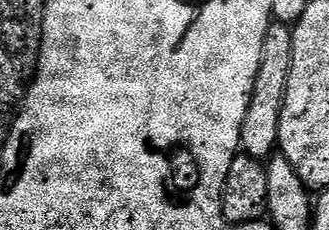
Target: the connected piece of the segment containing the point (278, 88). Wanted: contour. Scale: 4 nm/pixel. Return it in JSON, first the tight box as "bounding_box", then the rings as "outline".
{"bounding_box":[240,23,293,159],"outline":[[[272,23],[264,35],[260,71],[256,71],[256,83],[252,91],[252,99],[248,103],[248,115],[244,115],[244,127],[242,128],[240,149],[250,157],[269,159],[275,156],[278,149],[280,115],[284,107],[284,95],[288,91],[288,79],[292,71],[293,38],[293,28],[281,23]]]}

